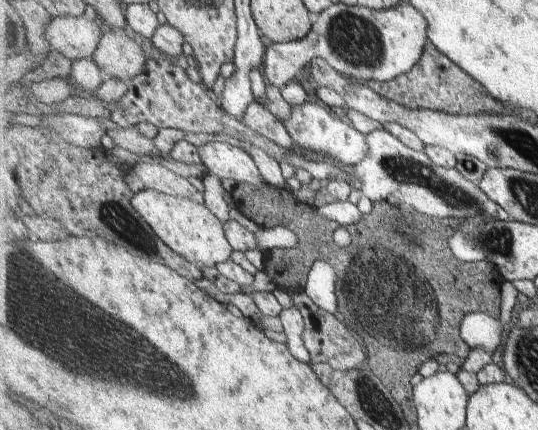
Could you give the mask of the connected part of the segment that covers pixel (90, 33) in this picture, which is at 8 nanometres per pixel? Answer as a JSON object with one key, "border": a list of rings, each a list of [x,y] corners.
{"border":[[[56,16],[46,28],[47,43],[72,61],[92,57],[103,42],[102,22],[99,17],[89,20],[85,16]]]}

